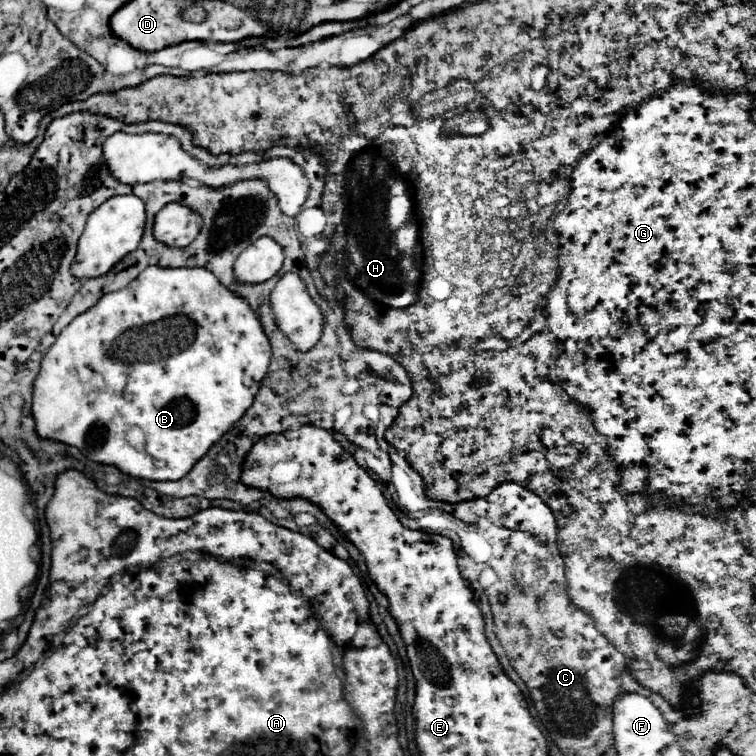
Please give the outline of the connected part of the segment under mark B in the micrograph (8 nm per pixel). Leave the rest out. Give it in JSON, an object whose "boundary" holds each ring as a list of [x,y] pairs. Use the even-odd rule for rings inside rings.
{"boundary":[[[147,266],[129,286],[105,294],[93,308],[79,314],[57,338],[57,342],[49,348],[43,358],[41,372],[35,380],[33,390],[33,416],[37,424],[37,434],[41,438],[53,438],[71,446],[77,446],[89,460],[101,464],[115,464],[121,472],[131,474],[135,478],[145,480],[179,480],[183,478],[205,454],[207,450],[247,412],[253,404],[253,398],[263,382],[271,358],[271,344],[269,336],[265,334],[257,312],[249,306],[243,296],[237,296],[227,286],[223,286],[215,274],[203,266],[195,268],[161,268],[161,266]],[[138,427],[145,434],[145,448],[138,450],[131,448],[126,439],[127,432]]]}

